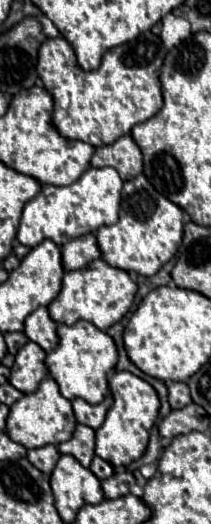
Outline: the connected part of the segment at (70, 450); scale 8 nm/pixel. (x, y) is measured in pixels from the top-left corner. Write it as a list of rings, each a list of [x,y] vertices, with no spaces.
[[[78,424],[74,430],[74,436],[62,444],[58,444],[60,454],[74,456],[82,466],[90,466],[94,454],[94,430],[90,426]]]

